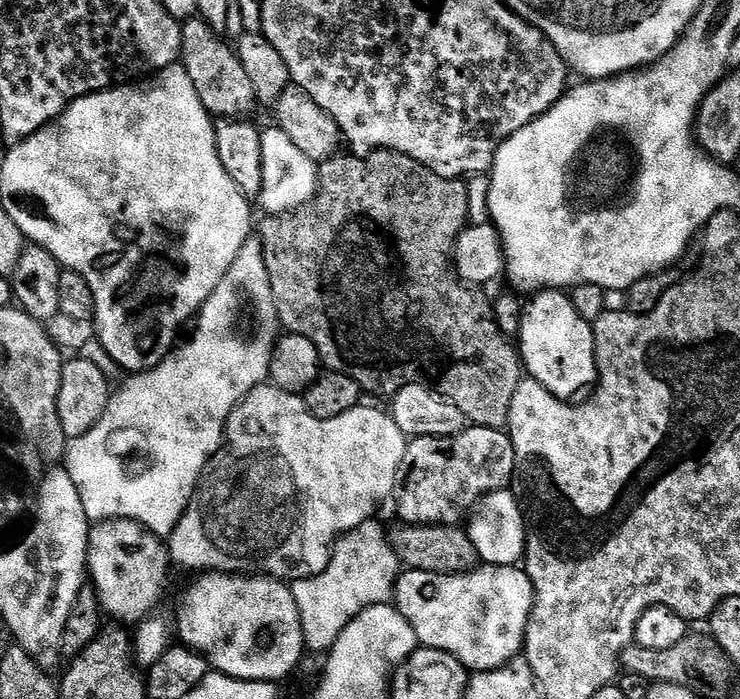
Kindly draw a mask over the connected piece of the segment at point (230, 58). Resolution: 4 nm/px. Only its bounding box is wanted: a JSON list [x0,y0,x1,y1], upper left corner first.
[182,18,256,118]

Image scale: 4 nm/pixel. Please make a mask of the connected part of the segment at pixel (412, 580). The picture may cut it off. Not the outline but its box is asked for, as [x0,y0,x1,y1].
[394,566,536,673]

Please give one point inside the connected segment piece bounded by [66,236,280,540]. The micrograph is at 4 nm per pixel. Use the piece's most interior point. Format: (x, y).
(143, 461)

